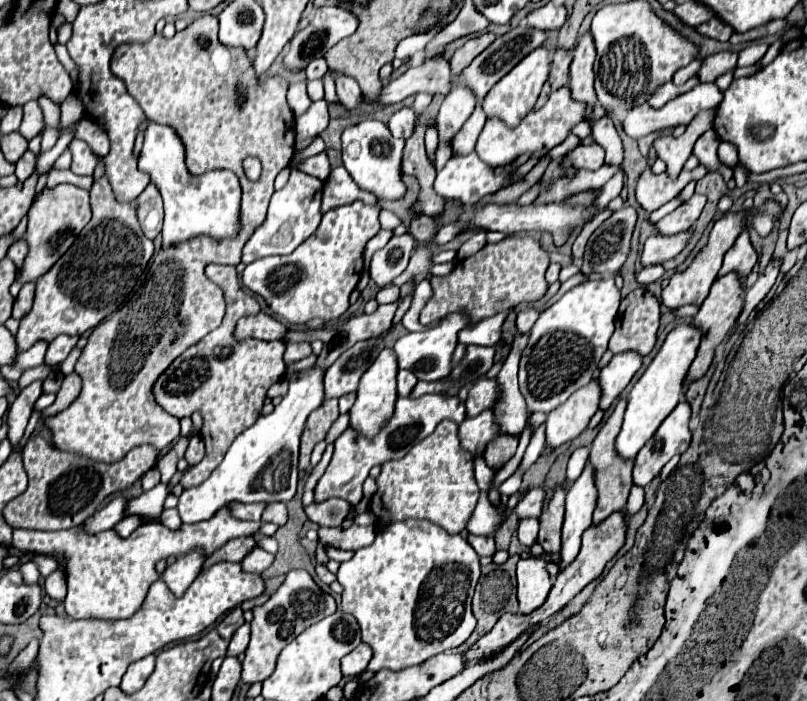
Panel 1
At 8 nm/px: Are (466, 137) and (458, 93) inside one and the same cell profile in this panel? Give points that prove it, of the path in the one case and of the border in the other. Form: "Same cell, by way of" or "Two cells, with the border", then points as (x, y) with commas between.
Two cells, with the border (450, 143), (453, 136), (461, 130), (463, 124), (471, 116), (478, 101)

